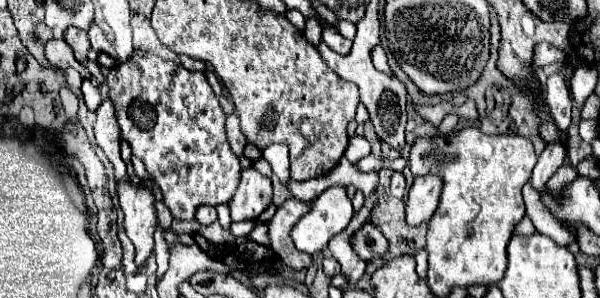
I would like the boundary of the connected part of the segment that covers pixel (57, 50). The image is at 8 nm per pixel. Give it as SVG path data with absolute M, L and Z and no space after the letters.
M53 39L45 45L45 53L47 53L47 59L49 63L55 67L55 69L65 69L65 67L73 67L77 69L83 77L91 77L91 73L75 59L71 47L65 43L65 39Z

